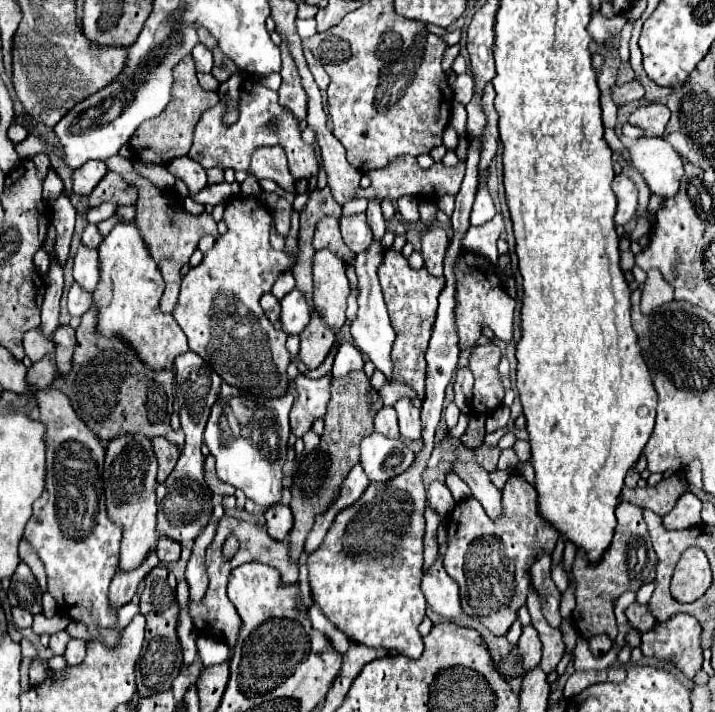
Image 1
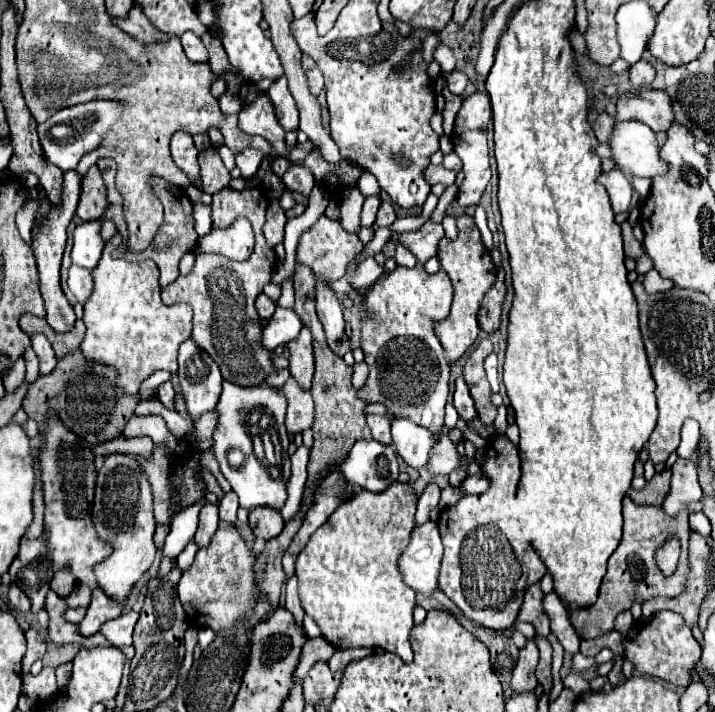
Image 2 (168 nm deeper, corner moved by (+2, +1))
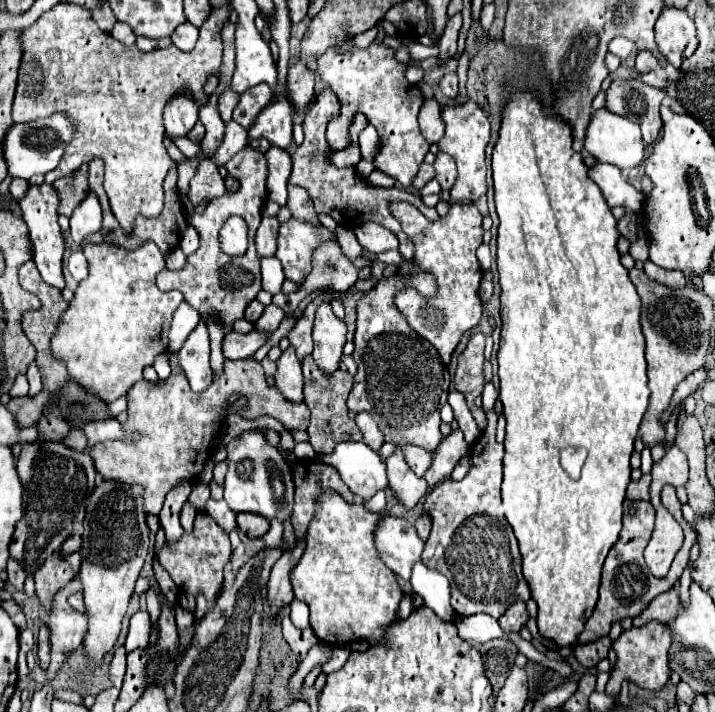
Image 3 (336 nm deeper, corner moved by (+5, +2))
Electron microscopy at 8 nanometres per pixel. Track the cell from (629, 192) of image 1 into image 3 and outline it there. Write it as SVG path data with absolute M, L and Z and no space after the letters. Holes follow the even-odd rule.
M596 164L588 170L588 176L600 186L606 202L610 208L622 206L632 212L638 212L644 202L644 194L638 192L624 176L622 172L612 164Z

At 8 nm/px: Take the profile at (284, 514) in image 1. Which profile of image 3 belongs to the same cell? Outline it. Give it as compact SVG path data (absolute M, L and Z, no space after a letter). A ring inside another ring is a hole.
M242 512L238 514L238 528L248 534L250 538L262 538L268 528L270 528L270 522L260 518L260 514L248 514L248 512Z

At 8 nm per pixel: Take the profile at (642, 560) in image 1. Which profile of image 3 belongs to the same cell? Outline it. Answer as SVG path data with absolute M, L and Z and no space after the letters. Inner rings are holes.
M668 485L663 488L661 500L666 509L669 510L680 524L684 533L682 548L678 550L674 562L672 562L670 572L662 580L656 578L656 576L652 576L650 570L648 570L648 566L646 566L646 562L644 562L644 556L642 556L642 552L644 552L644 548L646 548L648 540L650 540L650 534L654 530L654 506L650 502L632 502L632 500L626 500L624 502L624 518L622 518L624 526L622 526L620 538L610 548L608 558L604 562L602 584L600 584L600 600L598 600L598 604L594 608L594 614L588 618L582 634L578 636L578 644L588 644L588 642L598 640L600 636L606 636L610 632L610 626L612 626L614 620L622 620L626 616L638 616L650 604L650 600L654 600L662 592L668 592L678 582L684 566L688 564L688 554L690 554L692 544L696 542L696 534L694 534L694 530L684 520L680 509L681 503L678 501L676 489L673 486Z

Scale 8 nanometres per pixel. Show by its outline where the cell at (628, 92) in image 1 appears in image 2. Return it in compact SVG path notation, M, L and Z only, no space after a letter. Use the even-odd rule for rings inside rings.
M637 61L635 65L631 65L629 69L629 77L631 77L631 83L635 87L649 87L651 81L655 79L655 69L649 61Z

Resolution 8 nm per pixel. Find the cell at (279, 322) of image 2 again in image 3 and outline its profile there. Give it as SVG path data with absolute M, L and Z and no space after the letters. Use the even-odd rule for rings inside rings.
M254 330L250 334L238 334L238 332L228 332L224 336L224 356L228 360L244 360L250 358L258 348L262 348L270 340L272 332L260 332Z

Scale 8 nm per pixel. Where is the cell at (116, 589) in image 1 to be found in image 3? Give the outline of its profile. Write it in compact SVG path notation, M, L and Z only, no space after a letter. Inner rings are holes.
M79 576L71 580L52 600L52 612L48 616L50 642L52 642L52 652L50 652L52 660L48 666L50 680L66 660L66 654L78 648L84 640L84 634L88 632L88 616L84 612L76 612L66 602L66 598L71 595L71 588L75 588L75 581L80 581Z

